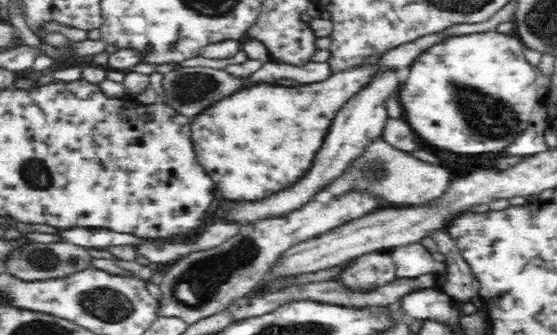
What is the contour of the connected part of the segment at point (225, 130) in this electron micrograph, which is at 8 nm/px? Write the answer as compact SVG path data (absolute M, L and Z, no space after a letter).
M440 30L420 36L411 42L397 45L384 53L374 65L362 65L353 69L330 75L325 81L312 84L301 84L300 87L283 87L272 83L261 82L254 87L242 89L194 117L192 121L191 140L198 161L206 173L214 180L220 196L231 200L262 199L268 191L276 191L280 187L288 187L292 179L298 179L308 171L308 163L312 163L316 151L320 149L331 122L336 113L354 95L370 86L377 75L385 72L407 72L416 59L430 50L432 45L442 43L448 31Z

